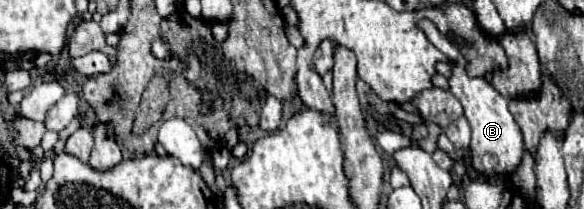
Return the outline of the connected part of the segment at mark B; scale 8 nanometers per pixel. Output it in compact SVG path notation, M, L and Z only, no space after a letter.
M420 21L418 27L428 35L428 39L452 61L452 77L450 77L450 91L454 97L462 103L464 107L464 117L470 123L472 129L472 143L470 143L470 153L472 153L472 167L484 175L512 175L524 155L524 143L522 143L522 131L512 119L508 111L508 101L502 97L490 83L486 83L484 77L468 77L466 75L466 61L460 55L460 51L434 27L434 23Z

